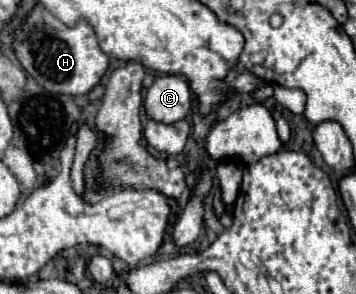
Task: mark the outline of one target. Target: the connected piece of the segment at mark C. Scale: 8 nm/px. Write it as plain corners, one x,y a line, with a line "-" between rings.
162,74
148,88
146,114
152,120
172,124
176,120
186,118
192,106
192,92
186,78
178,74

